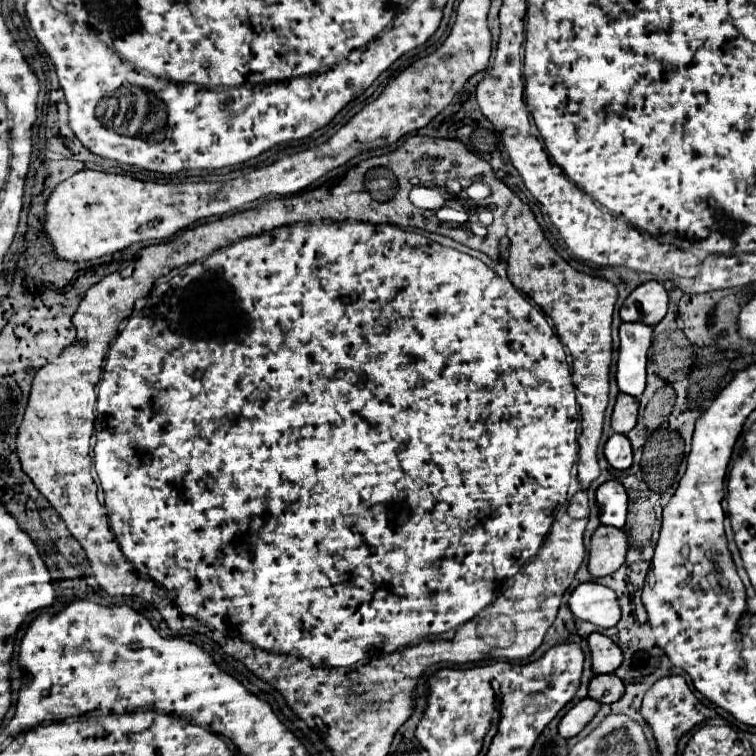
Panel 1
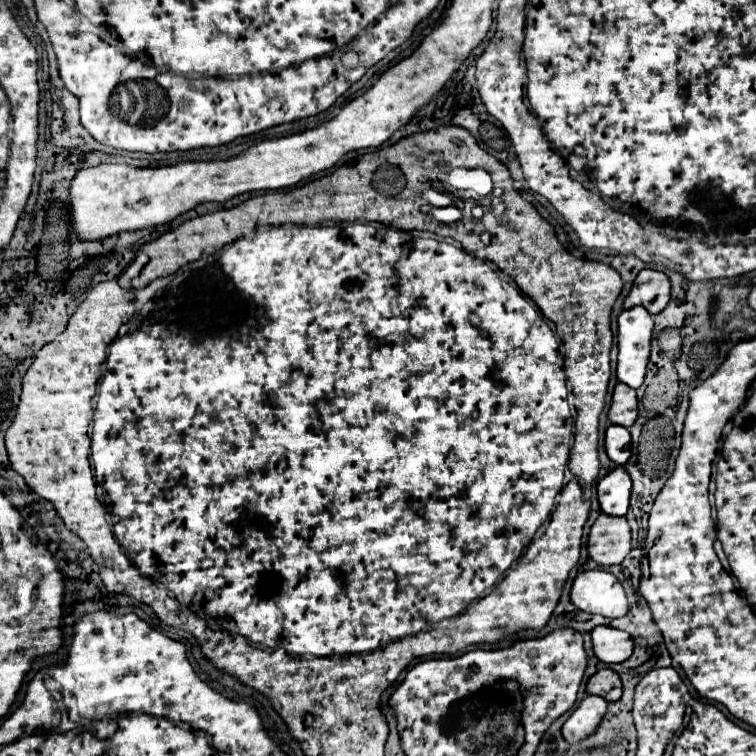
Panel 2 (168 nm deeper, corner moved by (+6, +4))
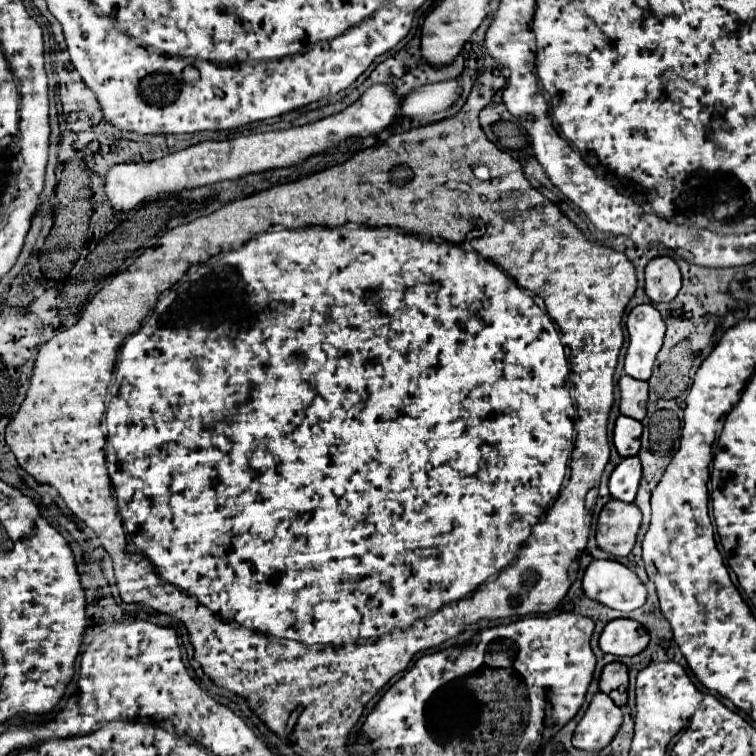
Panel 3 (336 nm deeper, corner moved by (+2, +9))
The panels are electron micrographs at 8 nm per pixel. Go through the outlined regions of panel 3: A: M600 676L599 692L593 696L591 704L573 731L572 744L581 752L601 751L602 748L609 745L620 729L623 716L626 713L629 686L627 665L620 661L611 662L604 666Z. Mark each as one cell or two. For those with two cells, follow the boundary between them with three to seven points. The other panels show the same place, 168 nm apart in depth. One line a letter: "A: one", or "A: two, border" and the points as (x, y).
A: two, border (599, 691), (606, 693), (624, 708)

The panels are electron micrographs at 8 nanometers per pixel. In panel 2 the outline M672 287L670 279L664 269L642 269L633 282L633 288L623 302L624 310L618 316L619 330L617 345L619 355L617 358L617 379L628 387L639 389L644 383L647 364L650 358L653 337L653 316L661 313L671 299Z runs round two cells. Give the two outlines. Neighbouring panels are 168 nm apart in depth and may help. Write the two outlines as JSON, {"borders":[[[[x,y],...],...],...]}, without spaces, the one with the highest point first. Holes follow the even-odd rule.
{"borders":[[[[642,269],[633,282],[633,288],[623,302],[624,309],[645,307],[654,316],[665,307],[671,299],[672,287],[664,269]]],[[[645,307],[624,309],[618,316],[617,379],[628,387],[639,389],[644,383],[653,337],[653,316]]]]}

